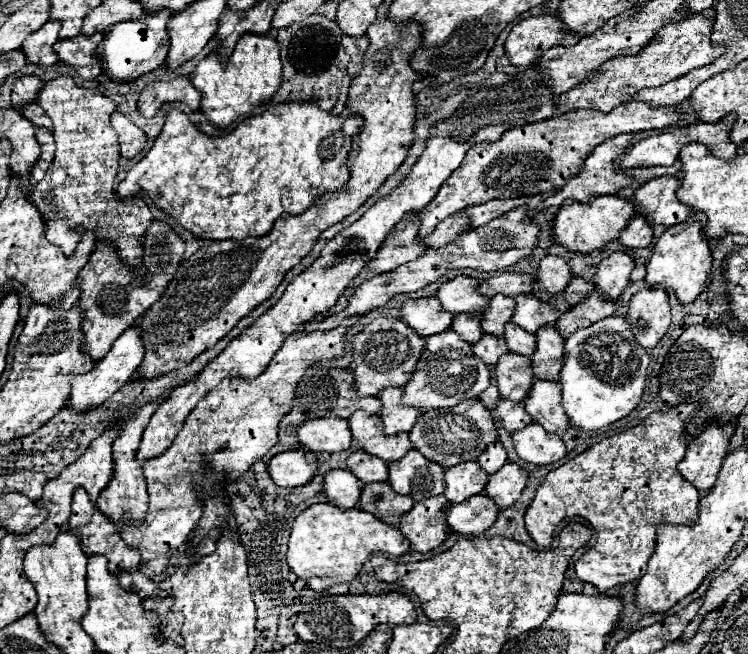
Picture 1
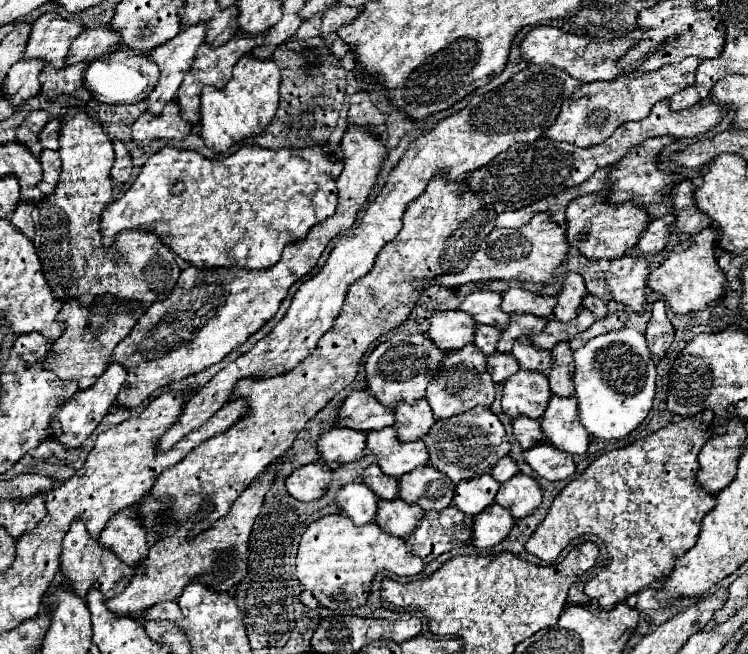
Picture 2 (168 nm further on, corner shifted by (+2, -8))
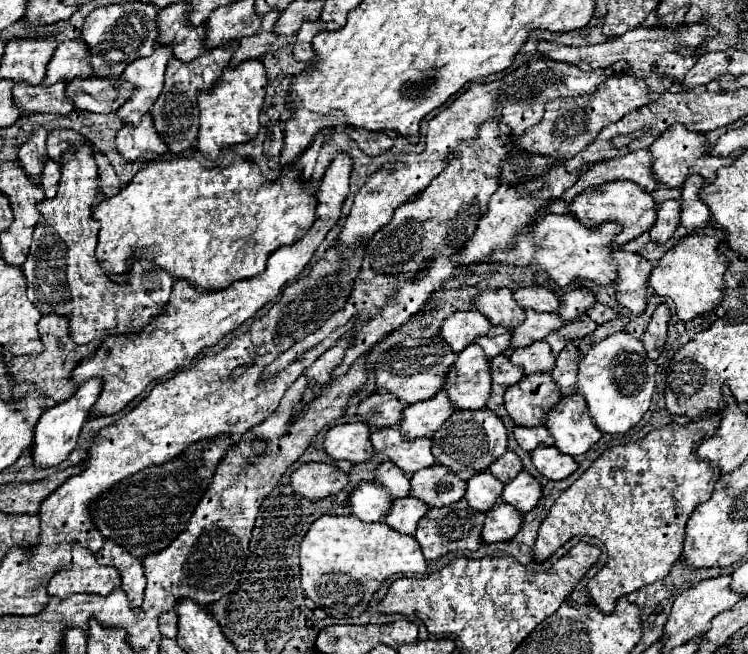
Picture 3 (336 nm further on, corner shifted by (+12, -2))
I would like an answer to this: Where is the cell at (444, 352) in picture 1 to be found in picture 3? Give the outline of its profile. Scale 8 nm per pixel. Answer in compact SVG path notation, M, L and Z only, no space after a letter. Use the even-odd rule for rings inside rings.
M478 344L466 346L444 376L444 394L454 410L480 410L490 396L490 366Z

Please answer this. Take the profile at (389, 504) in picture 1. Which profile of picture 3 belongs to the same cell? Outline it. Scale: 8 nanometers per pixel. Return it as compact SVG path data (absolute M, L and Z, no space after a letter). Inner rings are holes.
M396 498L392 500L392 506L384 516L384 522L402 534L414 534L416 522L426 514L426 510L428 506L424 506L424 502L420 502L418 498Z

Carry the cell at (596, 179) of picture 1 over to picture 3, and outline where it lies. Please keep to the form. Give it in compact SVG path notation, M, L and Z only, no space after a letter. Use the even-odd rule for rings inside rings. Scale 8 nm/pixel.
M680 124L670 126L662 136L658 136L652 142L648 150L652 154L652 176L656 178L658 184L666 188L680 188L680 182L684 182L684 176L690 176L690 174L700 174L706 182L712 182L718 168L732 164L732 158L710 156L704 134L690 132Z

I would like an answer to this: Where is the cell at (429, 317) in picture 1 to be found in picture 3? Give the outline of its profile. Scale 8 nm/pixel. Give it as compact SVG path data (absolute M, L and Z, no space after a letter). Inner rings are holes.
M466 310L466 312L454 312L450 318L446 318L440 326L440 336L458 354L464 346L484 336L488 328L490 322L488 318L484 318L484 314L480 314L478 310Z

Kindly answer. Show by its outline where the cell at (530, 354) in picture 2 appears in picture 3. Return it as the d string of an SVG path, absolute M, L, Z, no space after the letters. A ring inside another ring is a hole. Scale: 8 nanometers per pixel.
M532 342L530 346L516 348L510 354L510 362L524 370L524 374L534 372L552 372L554 370L554 356L546 342Z

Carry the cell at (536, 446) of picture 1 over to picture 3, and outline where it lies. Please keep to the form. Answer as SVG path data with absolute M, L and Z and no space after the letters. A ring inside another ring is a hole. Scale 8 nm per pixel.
M538 446L536 450L530 452L530 458L532 458L532 464L536 466L536 470L548 480L562 480L578 468L578 464L572 456L562 454L554 446Z

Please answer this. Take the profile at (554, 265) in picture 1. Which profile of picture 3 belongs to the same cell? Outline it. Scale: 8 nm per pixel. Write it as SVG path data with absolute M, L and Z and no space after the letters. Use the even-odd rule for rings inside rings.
M576 286L576 288L572 288L570 292L566 292L566 294L560 298L558 314L560 314L560 318L562 318L564 322L568 322L568 320L580 316L582 312L586 312L588 306L592 306L594 300L596 300L596 298L594 298L594 294L592 294L588 288Z

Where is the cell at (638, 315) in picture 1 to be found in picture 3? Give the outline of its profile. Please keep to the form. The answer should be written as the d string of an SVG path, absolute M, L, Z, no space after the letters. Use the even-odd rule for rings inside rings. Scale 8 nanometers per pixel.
M658 304L658 308L654 310L648 328L642 334L642 344L648 352L650 358L658 358L664 342L666 342L666 330L668 330L668 318L670 318L670 310L666 304Z

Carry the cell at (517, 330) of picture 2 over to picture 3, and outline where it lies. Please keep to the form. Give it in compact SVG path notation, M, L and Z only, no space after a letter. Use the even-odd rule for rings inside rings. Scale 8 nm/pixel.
M526 310L524 322L520 326L512 328L512 342L510 342L510 348L506 350L506 354L516 350L518 346L528 346L536 340L544 340L548 334L552 334L552 330L558 330L562 324L564 322L560 320L560 316L556 312L536 314L534 310Z

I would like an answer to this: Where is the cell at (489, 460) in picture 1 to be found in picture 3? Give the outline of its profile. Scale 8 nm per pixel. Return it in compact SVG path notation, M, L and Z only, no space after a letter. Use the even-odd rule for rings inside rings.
M506 450L506 452L490 466L490 472L492 472L500 482L512 480L512 476L516 476L520 470L522 470L522 462L520 462L520 458L518 458L512 450Z

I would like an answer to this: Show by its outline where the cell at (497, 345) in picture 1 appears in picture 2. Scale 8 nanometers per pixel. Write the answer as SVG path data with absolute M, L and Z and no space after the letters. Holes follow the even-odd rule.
M494 352L492 356L488 356L488 370L496 384L504 384L506 378L510 378L512 374L516 374L520 370L520 366L512 354Z

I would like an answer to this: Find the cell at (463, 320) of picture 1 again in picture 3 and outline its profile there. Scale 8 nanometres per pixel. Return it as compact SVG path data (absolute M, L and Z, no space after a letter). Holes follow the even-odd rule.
M492 326L486 336L480 336L476 340L476 344L490 358L496 356L496 354L504 354L506 348L508 348L508 342L510 342L510 330L508 328L502 328L502 326Z

